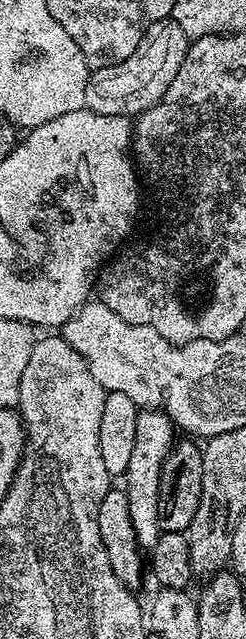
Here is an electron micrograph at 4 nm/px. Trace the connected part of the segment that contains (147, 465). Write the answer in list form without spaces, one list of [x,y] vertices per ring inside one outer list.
[[[141,409],[135,423],[135,448],[131,450],[131,463],[127,463],[127,471],[123,474],[123,488],[131,503],[131,523],[135,526],[135,535],[142,550],[155,547],[155,539],[162,533],[159,527],[159,475],[163,471],[163,463],[175,444],[175,426],[172,418],[160,409]]]

